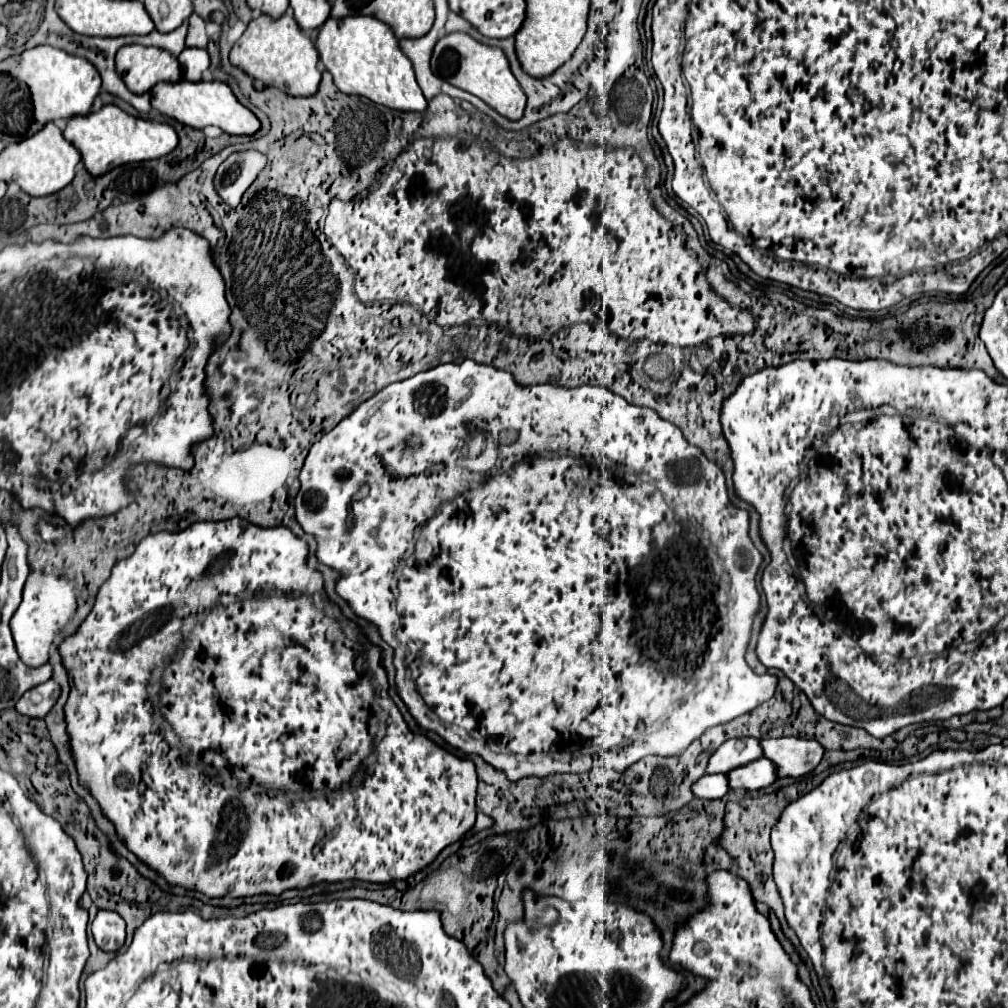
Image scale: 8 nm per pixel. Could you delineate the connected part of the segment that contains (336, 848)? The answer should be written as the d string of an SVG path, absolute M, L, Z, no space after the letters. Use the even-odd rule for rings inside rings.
M237 517L225 523L223 521L193 523L189 525L189 529L179 533L161 531L161 533L145 537L137 545L131 557L119 561L113 567L109 581L105 581L105 585L101 585L99 589L93 611L81 623L77 633L73 637L67 637L61 643L63 663L71 679L71 695L65 705L65 719L67 719L67 731L71 735L71 751L75 755L75 763L79 769L79 779L83 785L91 789L103 813L107 815L107 819L115 823L117 833L125 839L127 847L141 861L145 861L149 867L159 871L171 885L197 889L209 897L225 897L225 895L251 897L259 893L279 895L287 889L309 887L321 881L335 883L335 881L359 879L359 881L371 881L371 883L391 883L397 879L407 879L419 869L423 869L425 865L429 865L447 845L459 841L475 825L477 773L475 773L473 761L459 759L457 755L437 747L425 735L413 735L396 706L391 709L386 722L385 737L377 745L373 745L379 707L375 703L375 691L369 683L369 677L365 675L363 659L359 651L355 649L355 645L345 639L339 623L333 617L315 608L311 596L304 594L299 594L300 596L297 597L271 596L279 595L279 593L293 595L294 591L313 595L316 591L322 591L323 583L321 575L307 567L307 543L297 539L287 527L263 529ZM243 591L253 595L253 599L247 599L245 603L233 603L229 607L221 607L219 603L221 593L237 595ZM207 609L211 611L207 613L205 621L199 623L193 635L189 637L189 641L185 641L185 637L179 635L183 621ZM163 667L165 667L165 679L163 679L163 691L159 695L157 711L161 713L161 709L165 709L163 719L175 729L181 743L189 747L193 755L199 755L199 763L187 763L185 753L179 747L171 747L169 743L165 743L165 739L161 737L161 731L155 729L153 713L155 713L157 697L151 695L151 707L145 707L145 681L149 681L153 669L163 669ZM371 747L375 753L375 763L369 765L365 773L367 779L359 787L349 787L349 785L343 787L343 783L349 783L351 777L357 773L363 757L371 755ZM253 783L267 791L257 791L257 793L243 791L243 787L249 787Z

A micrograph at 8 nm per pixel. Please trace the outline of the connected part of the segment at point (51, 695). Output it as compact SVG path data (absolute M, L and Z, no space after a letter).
M49 679L47 683L37 685L35 689L29 689L19 699L19 703L15 707L19 713L23 713L27 717L45 717L53 709L53 705L57 703L59 693L61 693L59 683Z

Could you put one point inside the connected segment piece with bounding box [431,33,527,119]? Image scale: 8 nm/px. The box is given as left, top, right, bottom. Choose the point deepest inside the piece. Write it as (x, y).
(457, 58)

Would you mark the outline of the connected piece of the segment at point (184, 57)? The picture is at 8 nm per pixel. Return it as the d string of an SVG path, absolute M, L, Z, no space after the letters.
M185 49L177 59L181 61L183 79L187 81L201 81L203 71L207 71L211 65L207 49Z

